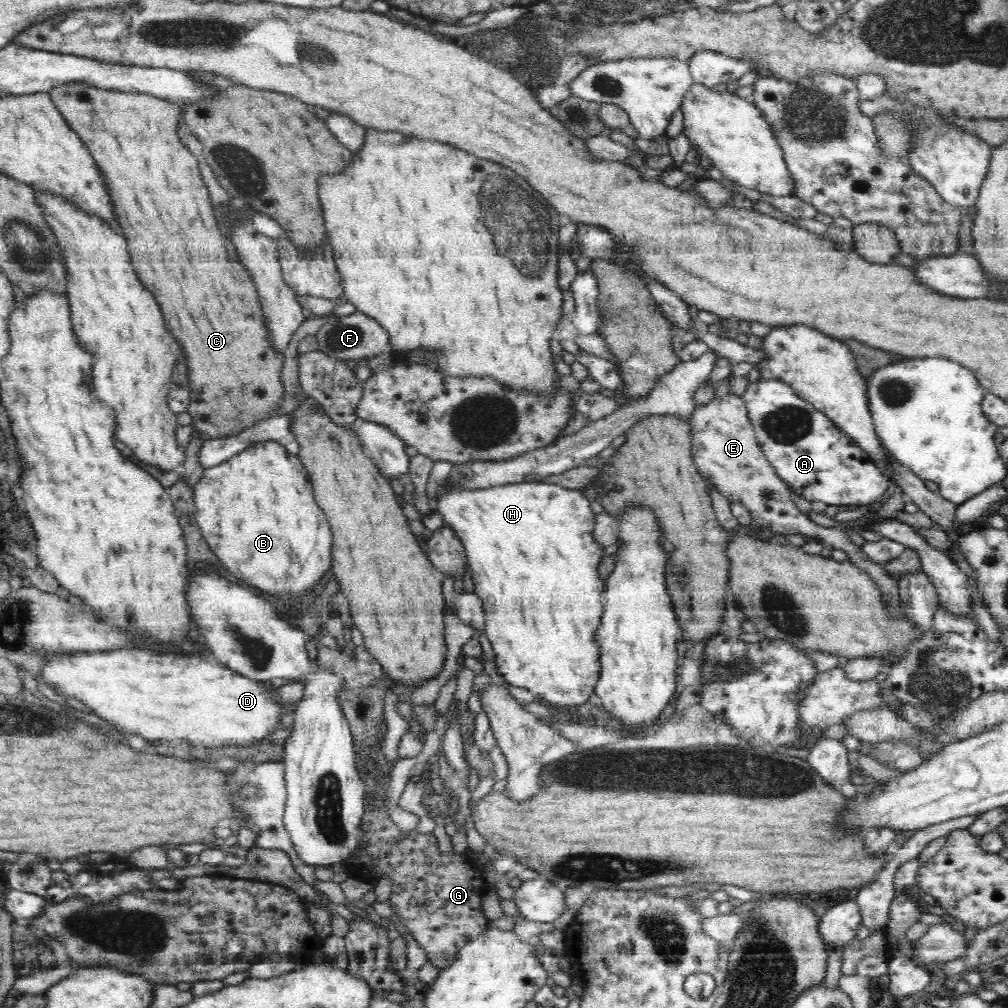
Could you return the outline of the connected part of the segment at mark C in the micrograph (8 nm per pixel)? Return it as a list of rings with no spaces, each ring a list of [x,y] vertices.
[[[64,82],[58,83],[50,90],[49,95],[62,113],[71,130],[81,138],[86,149],[89,150],[94,161],[96,161],[97,172],[100,172],[101,182],[105,186],[110,199],[112,199],[112,214],[120,225],[122,235],[127,240],[130,262],[140,282],[151,291],[154,300],[160,305],[163,323],[170,335],[174,335],[176,343],[182,346],[186,367],[188,367],[188,388],[190,406],[187,413],[192,417],[191,425],[195,428],[195,434],[199,436],[202,443],[214,438],[225,438],[242,432],[260,421],[270,419],[275,409],[283,403],[284,386],[281,380],[281,371],[284,366],[285,357],[273,348],[270,330],[264,315],[260,299],[257,296],[256,285],[250,278],[248,270],[238,260],[239,255],[233,247],[231,239],[226,238],[219,229],[218,219],[215,217],[213,203],[209,196],[209,190],[201,177],[197,158],[189,151],[181,141],[179,135],[180,122],[183,113],[181,107],[171,102],[170,99],[156,98],[155,95],[146,94],[143,91],[120,91],[108,87],[96,87],[88,82]]]

